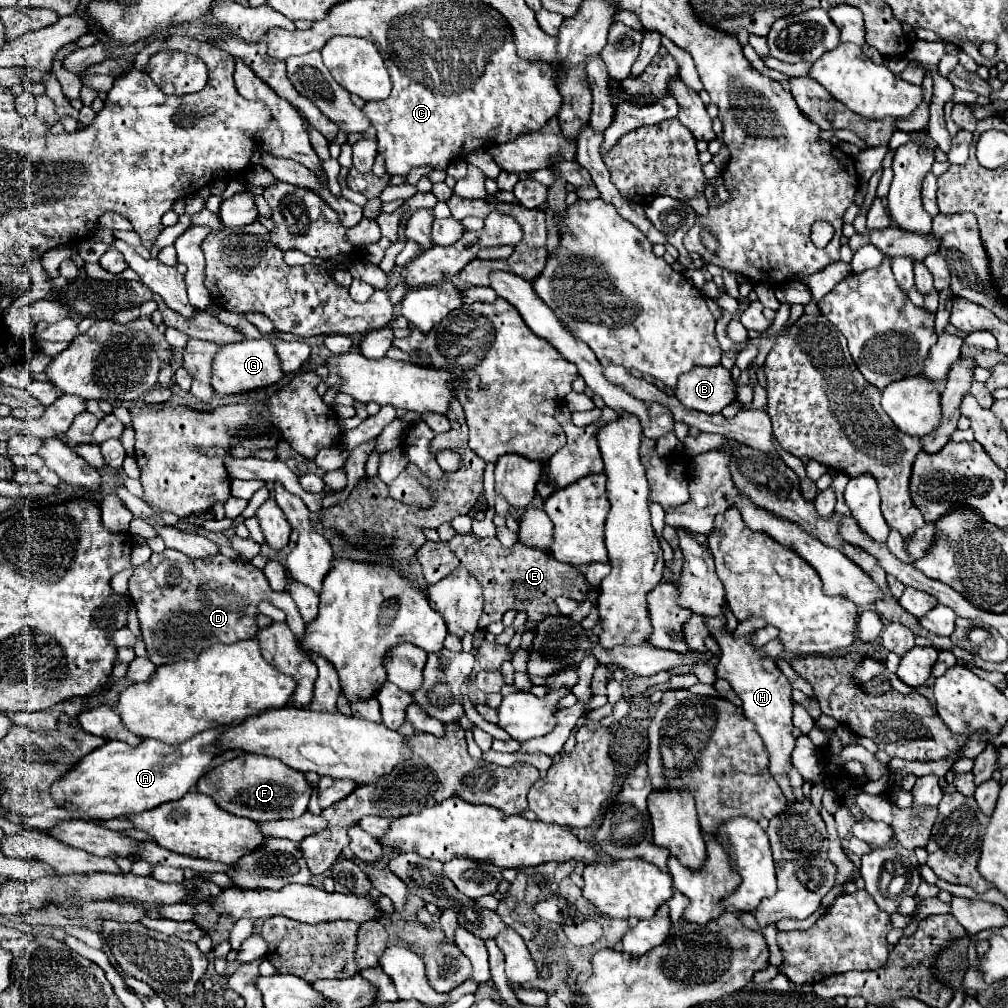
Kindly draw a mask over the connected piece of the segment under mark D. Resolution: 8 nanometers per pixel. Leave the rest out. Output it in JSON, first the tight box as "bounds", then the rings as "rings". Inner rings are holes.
{"bounds":[130,549,304,665],"rings":[[[174,549],[152,553],[144,565],[134,569],[134,575],[130,577],[130,597],[136,605],[146,651],[154,665],[196,659],[196,655],[214,643],[230,645],[256,637],[256,617],[260,615],[258,605],[262,601],[280,607],[286,613],[286,623],[296,639],[302,639],[304,633],[300,611],[290,593],[272,591],[264,573],[242,557],[230,559],[216,555],[210,559],[194,559]]]}

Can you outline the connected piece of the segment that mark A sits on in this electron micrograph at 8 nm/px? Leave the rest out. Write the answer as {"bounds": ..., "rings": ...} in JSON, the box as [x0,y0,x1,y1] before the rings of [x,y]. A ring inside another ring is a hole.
{"bounds":[50,727,226,821],"rings":[[[218,727],[198,733],[178,749],[156,739],[142,739],[138,747],[130,747],[122,741],[106,741],[102,747],[86,755],[86,759],[80,759],[78,767],[74,767],[66,779],[52,783],[50,793],[58,807],[62,807],[64,801],[64,809],[78,811],[82,813],[82,819],[88,821],[108,821],[122,815],[154,809],[166,801],[177,801],[204,775],[206,767],[214,759],[206,747],[216,743],[224,729],[226,727]]]}

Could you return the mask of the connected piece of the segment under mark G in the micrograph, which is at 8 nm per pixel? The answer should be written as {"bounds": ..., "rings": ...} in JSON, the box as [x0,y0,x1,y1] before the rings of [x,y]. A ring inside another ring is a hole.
{"bounds":[212,333,284,395],"rings":[[[270,333],[260,341],[244,339],[240,343],[220,347],[220,351],[212,363],[214,391],[220,395],[236,395],[236,393],[246,393],[246,391],[254,391],[254,389],[262,389],[262,387],[278,383],[284,377],[284,373],[280,369],[280,359],[278,359],[274,345],[272,345],[274,339],[278,339],[278,335]]]}

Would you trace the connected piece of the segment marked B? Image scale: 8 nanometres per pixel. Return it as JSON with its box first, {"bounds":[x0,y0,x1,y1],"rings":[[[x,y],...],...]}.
{"bounds":[674,365,738,413],"rings":[[[722,365],[694,367],[692,371],[678,377],[674,395],[678,401],[694,411],[720,413],[726,405],[736,401],[738,385]]]}

